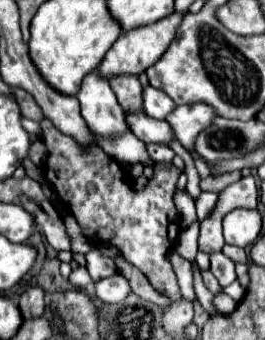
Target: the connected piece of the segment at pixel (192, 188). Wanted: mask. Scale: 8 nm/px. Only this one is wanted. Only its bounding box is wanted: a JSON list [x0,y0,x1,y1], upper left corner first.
[169,141,202,201]

